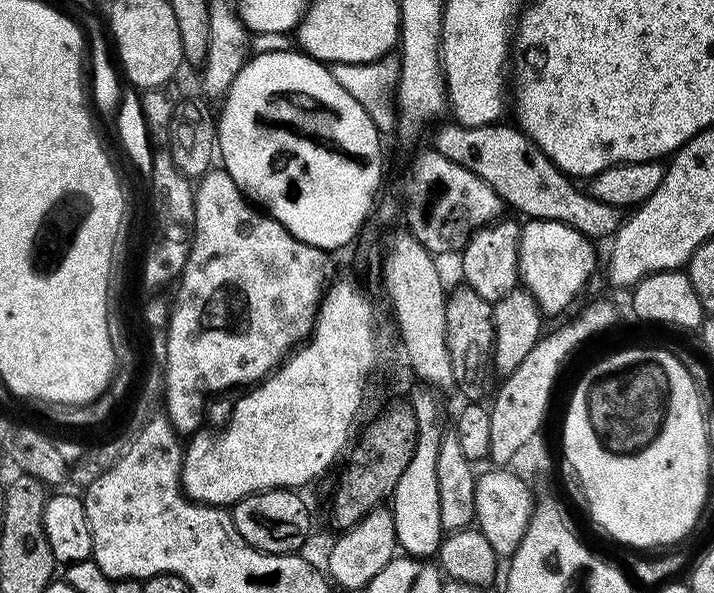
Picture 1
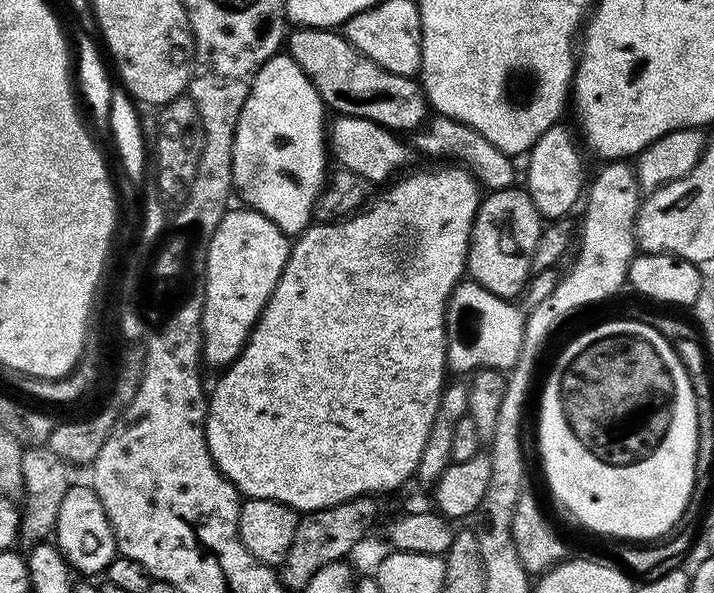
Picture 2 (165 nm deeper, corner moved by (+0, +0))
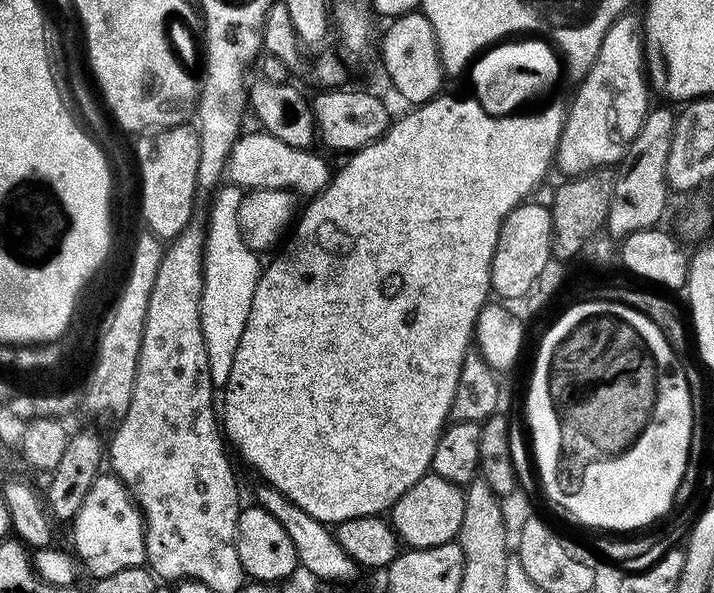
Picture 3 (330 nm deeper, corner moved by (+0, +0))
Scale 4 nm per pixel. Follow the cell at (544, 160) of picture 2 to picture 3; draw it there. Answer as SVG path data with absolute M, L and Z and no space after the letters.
M632 15L618 17L610 30L606 30L594 66L590 66L583 80L575 85L576 93L573 96L571 93L554 161L555 167L565 172L565 177L619 165L630 142L638 138L638 130L642 130L642 122L650 111L642 20L639 15Z

